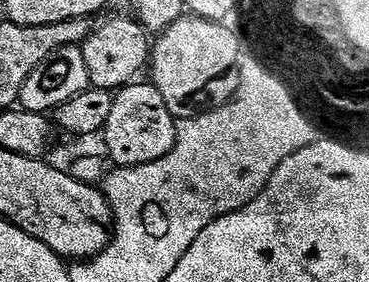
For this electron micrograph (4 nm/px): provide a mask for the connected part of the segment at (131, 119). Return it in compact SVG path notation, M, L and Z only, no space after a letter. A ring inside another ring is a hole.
M130 83L113 93L111 116L103 130L105 145L114 166L135 166L157 161L171 151L177 142L178 118L167 111L163 95L151 83Z

